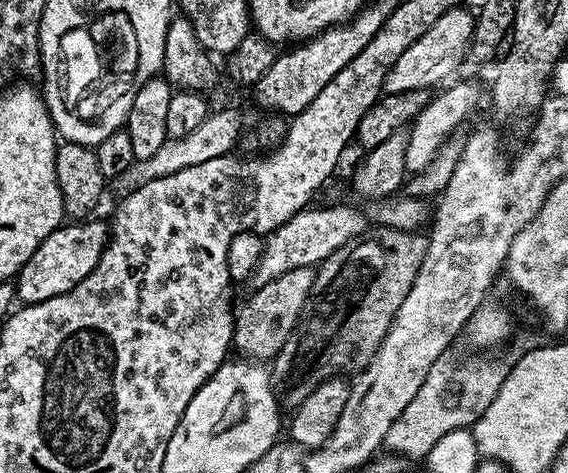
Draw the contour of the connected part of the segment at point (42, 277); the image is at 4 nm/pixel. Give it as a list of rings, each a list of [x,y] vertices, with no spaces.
[[[94,219],[63,223],[52,230],[52,234],[48,234],[40,246],[36,246],[36,254],[28,258],[16,277],[16,296],[23,305],[48,302],[48,298],[68,294],[72,286],[80,286],[80,282],[88,278],[88,274],[98,265],[108,239],[107,221]]]

